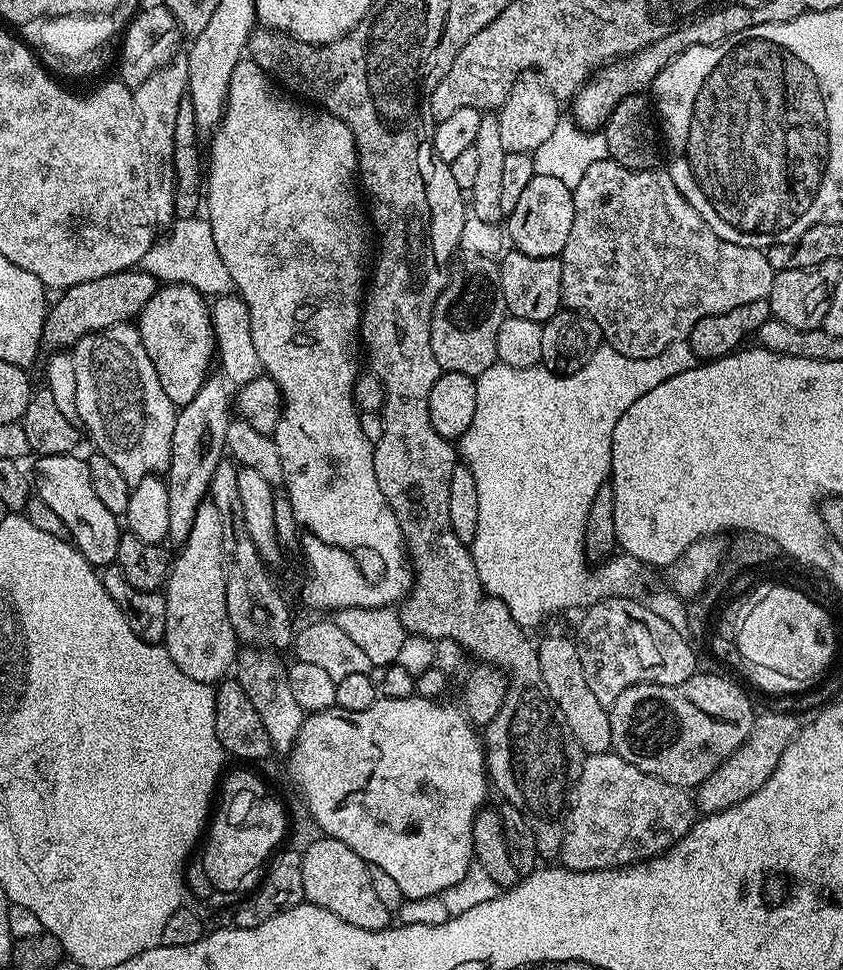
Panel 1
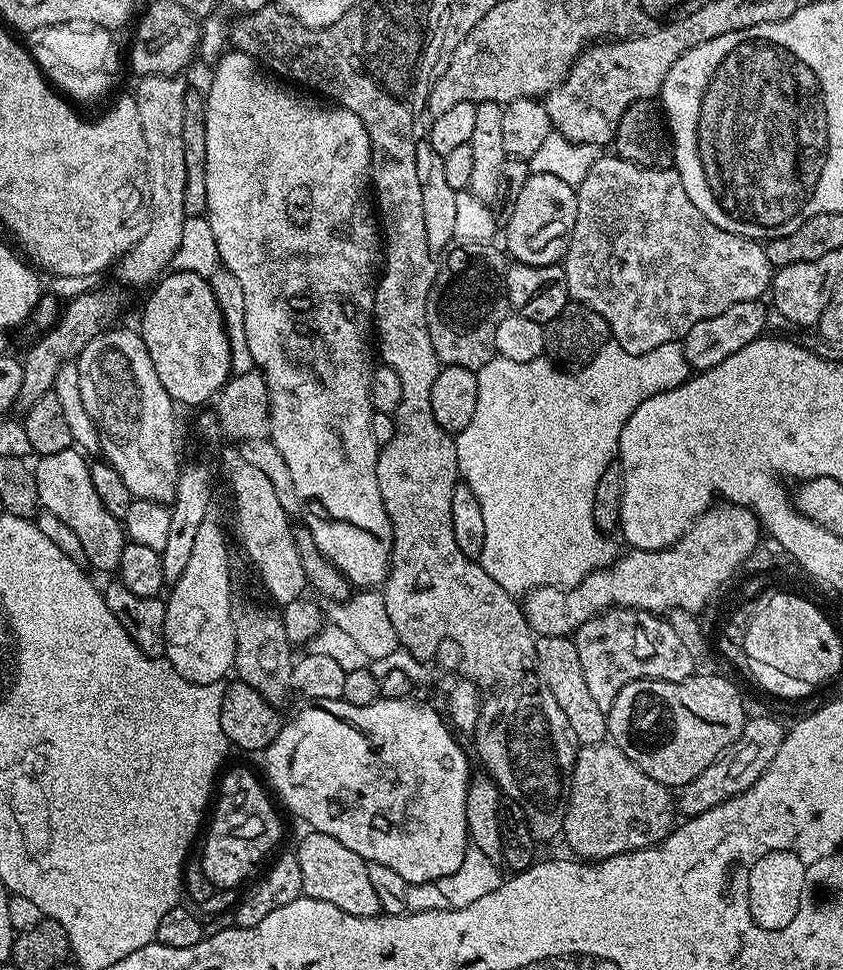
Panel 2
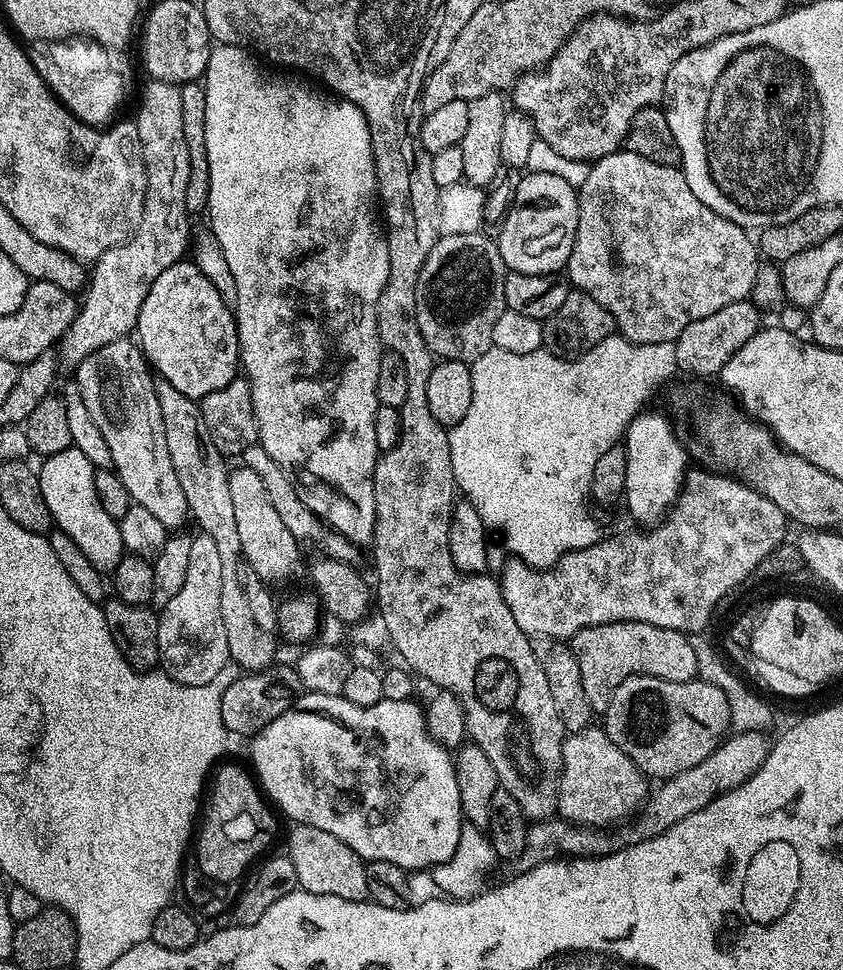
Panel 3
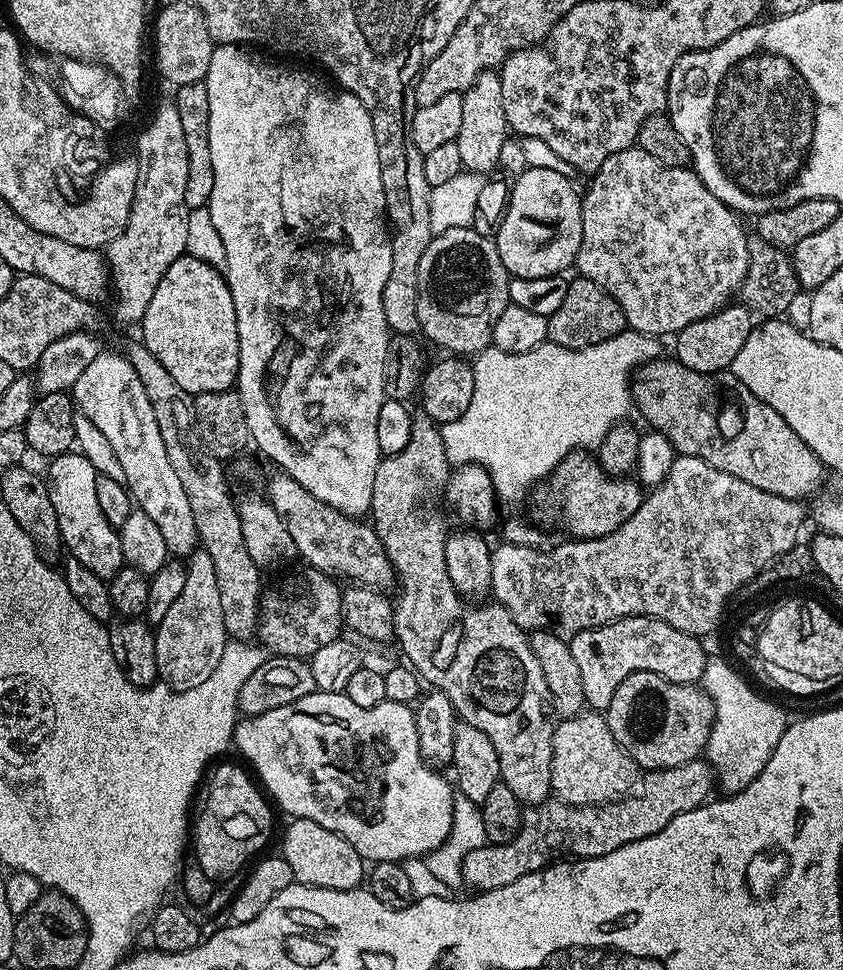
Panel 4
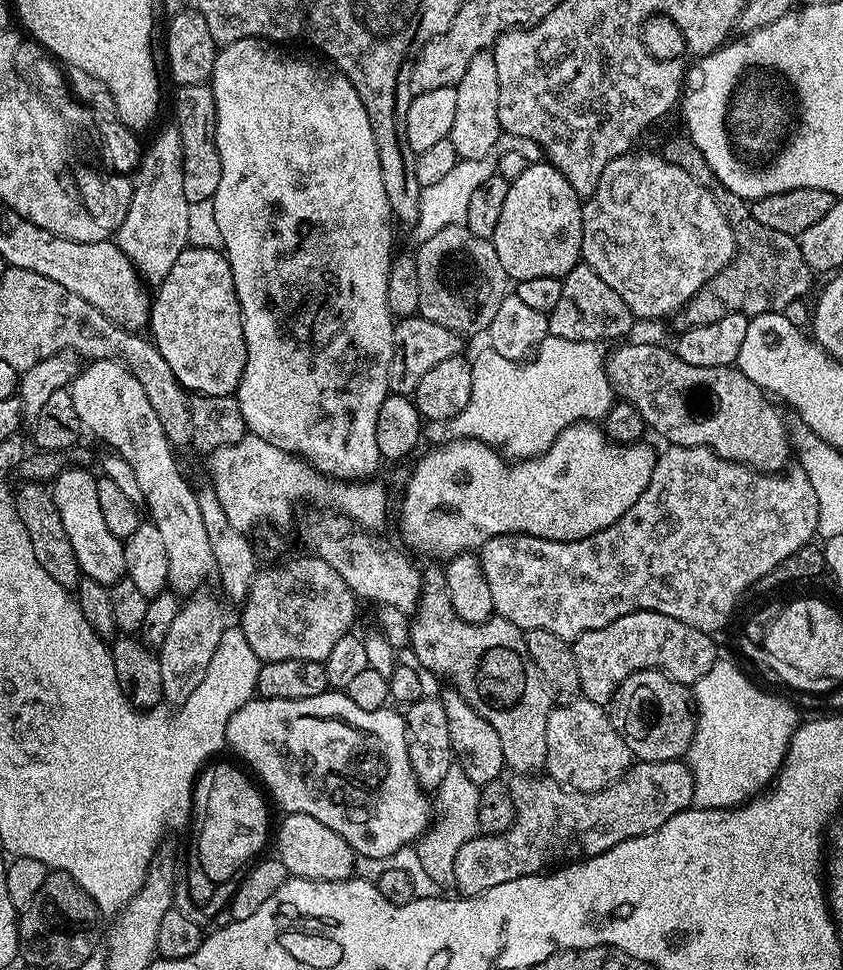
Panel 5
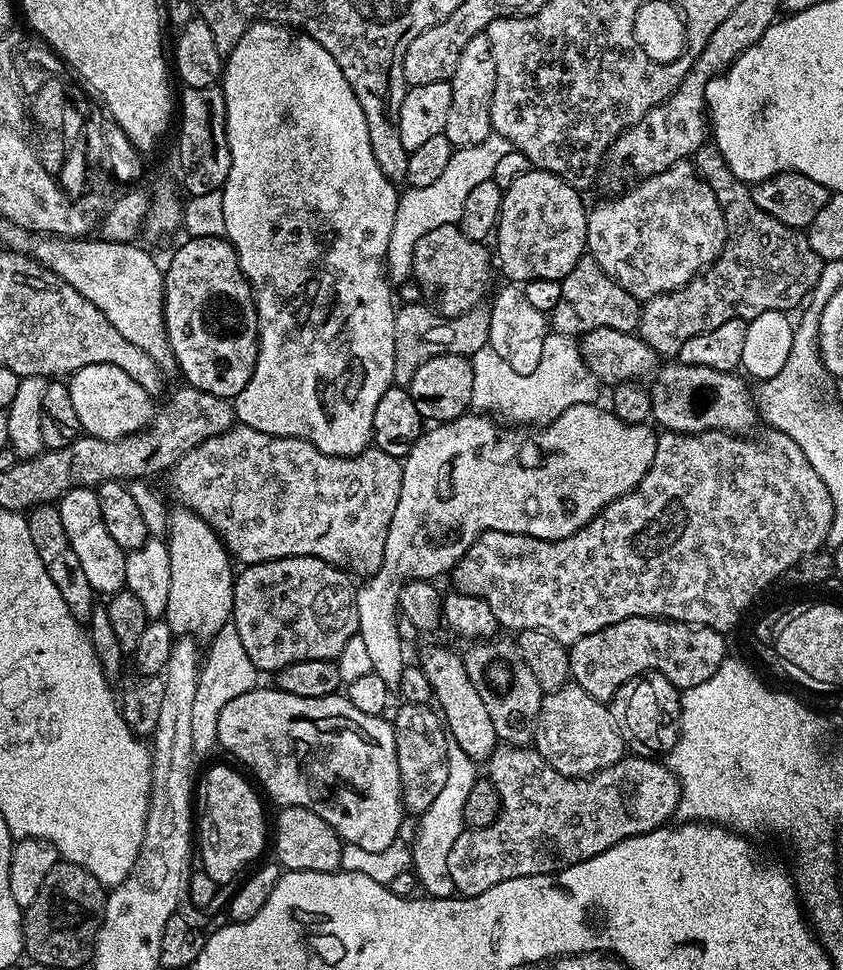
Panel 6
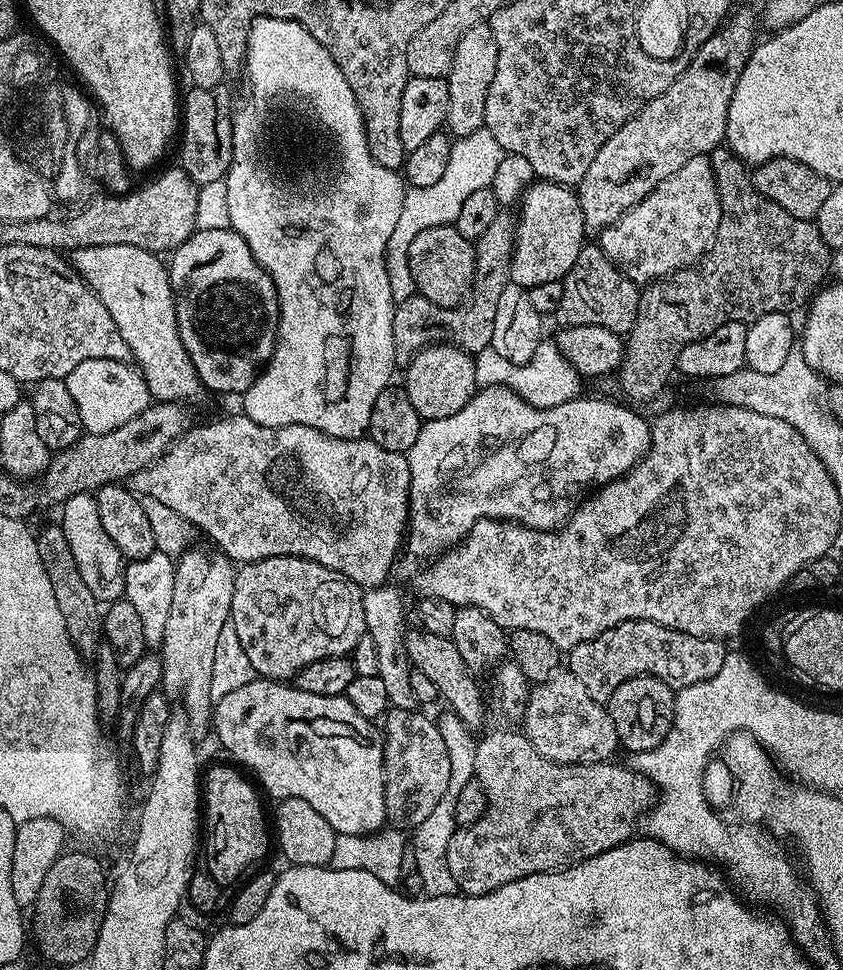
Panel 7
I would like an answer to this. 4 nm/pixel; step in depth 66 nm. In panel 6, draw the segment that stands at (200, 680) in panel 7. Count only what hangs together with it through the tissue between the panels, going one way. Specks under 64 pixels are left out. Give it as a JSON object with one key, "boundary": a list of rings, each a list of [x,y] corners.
{"boundary":[[[183,506],[173,507],[169,511],[166,543],[170,554],[168,625],[176,634],[211,638],[232,619],[234,568],[232,572],[230,553],[219,534],[198,514]]]}

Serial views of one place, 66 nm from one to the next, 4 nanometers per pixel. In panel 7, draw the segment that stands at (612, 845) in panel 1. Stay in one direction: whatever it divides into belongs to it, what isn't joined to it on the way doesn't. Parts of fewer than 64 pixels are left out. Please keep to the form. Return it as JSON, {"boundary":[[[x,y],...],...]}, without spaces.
{"boundary":[[[567,670],[557,672],[529,691],[522,731],[538,754],[559,764],[603,764],[611,761],[618,749],[616,727],[607,707],[596,704],[582,682]]]}

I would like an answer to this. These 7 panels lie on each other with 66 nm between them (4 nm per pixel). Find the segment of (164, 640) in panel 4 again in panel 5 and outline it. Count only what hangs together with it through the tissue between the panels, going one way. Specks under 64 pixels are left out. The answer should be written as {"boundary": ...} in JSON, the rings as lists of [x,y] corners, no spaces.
{"boundary":[[[192,594],[181,603],[178,614],[170,625],[170,631],[158,650],[160,665],[162,666],[162,690],[164,700],[183,702],[194,694],[194,690],[204,679],[206,670],[210,670],[210,658],[218,650],[218,642],[222,638],[226,627],[224,612],[220,604],[212,596]]]}

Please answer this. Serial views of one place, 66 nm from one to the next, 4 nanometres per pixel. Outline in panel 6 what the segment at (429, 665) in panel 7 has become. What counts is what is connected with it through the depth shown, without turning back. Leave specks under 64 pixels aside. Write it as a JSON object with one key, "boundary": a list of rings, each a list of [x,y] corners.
{"boundary":[[[436,644],[433,648],[421,650],[418,663],[420,669],[426,674],[426,679],[430,682],[435,707],[446,721],[446,730],[450,738],[456,741],[458,746],[469,755],[470,759],[475,762],[487,761],[488,757],[492,755],[493,750],[498,747],[494,722],[490,718],[490,713],[486,710],[486,702],[482,702],[482,694],[478,694],[478,690],[474,690],[474,682],[470,682],[470,674],[466,674],[466,666],[464,665],[461,653],[459,651],[457,653],[451,652],[450,649]]]}

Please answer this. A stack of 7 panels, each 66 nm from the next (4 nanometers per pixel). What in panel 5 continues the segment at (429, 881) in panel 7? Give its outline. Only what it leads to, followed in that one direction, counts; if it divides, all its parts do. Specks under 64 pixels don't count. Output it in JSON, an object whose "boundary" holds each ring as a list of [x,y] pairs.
{"boundary":[[[453,762],[448,773],[442,778],[442,784],[435,789],[433,822],[429,825],[428,831],[420,837],[414,846],[423,869],[443,890],[451,889],[456,883],[454,878],[454,858],[456,853],[466,841],[479,833],[479,805],[479,785],[471,782],[470,778],[466,777],[462,765]]]}

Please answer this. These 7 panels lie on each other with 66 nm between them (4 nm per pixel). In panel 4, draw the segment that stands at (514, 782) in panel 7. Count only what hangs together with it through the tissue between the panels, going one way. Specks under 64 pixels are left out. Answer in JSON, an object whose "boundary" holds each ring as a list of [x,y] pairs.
{"boundary":[[[704,758],[673,768],[657,768],[645,776],[648,777],[644,780],[644,796],[628,794],[599,807],[576,808],[555,798],[525,807],[520,832],[513,840],[505,844],[487,843],[483,848],[465,854],[461,870],[463,883],[469,884],[473,893],[489,892],[498,890],[498,886],[510,886],[510,882],[518,882],[518,878],[534,874],[561,858],[610,854],[610,850],[618,850],[618,846],[626,846],[626,842],[658,834],[670,818],[699,808],[713,795],[714,773]]]}

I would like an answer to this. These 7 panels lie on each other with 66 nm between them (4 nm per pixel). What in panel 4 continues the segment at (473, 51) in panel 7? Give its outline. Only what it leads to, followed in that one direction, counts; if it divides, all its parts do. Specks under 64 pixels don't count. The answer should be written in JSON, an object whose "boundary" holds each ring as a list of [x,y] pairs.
{"boundary":[[[489,70],[471,84],[462,94],[462,130],[458,130],[455,142],[462,157],[462,169],[488,174],[499,165],[502,142],[510,139],[506,122],[506,106],[502,106],[502,82],[500,73]]]}

